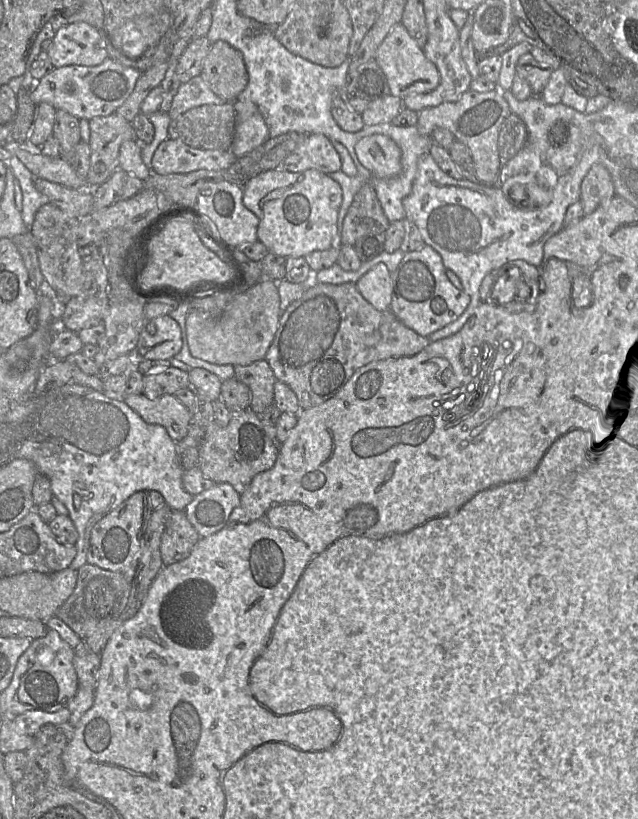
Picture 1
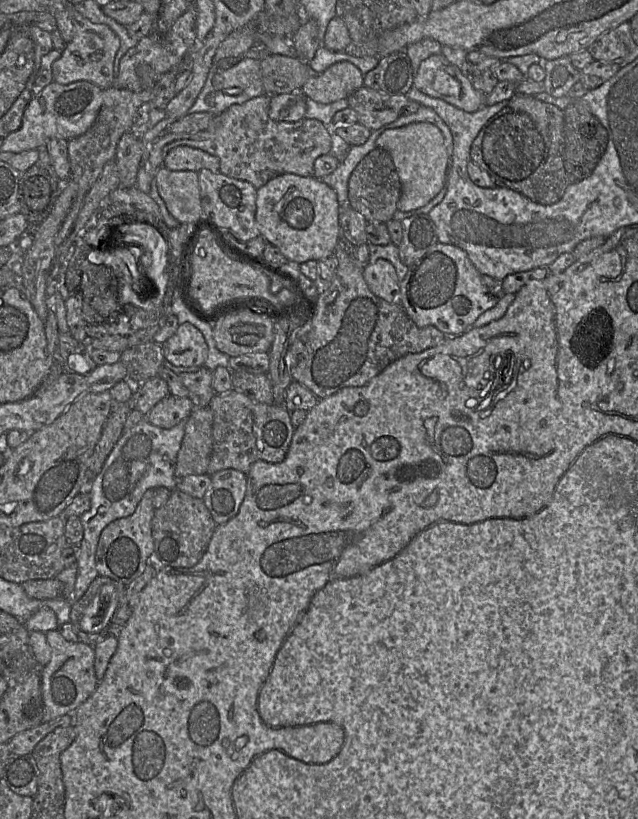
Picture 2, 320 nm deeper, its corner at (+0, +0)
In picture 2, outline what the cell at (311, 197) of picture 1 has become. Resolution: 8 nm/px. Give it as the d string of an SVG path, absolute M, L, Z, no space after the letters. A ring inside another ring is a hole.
M285 174L275 177L257 189L256 223L260 236L269 245L277 247L293 265L307 261L321 261L335 254L341 239L340 204L336 192L316 177Z

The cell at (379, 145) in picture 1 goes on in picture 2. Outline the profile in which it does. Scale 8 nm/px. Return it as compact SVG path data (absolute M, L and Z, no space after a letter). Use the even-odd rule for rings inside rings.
M413 123L384 131L376 141L377 148L387 151L395 164L401 182L398 210L409 212L427 205L443 189L448 179L449 156L441 131L431 123Z

